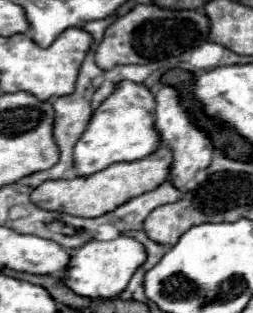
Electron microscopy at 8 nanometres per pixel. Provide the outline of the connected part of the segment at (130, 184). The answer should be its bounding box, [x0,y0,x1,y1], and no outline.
[31,147,169,217]

